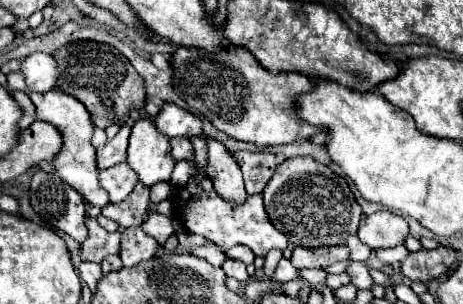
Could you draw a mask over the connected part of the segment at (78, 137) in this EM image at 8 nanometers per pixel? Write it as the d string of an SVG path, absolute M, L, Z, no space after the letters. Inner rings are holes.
M28 91L26 95L36 105L38 119L52 123L62 135L62 147L60 147L58 155L52 159L52 167L58 173L58 177L64 179L70 187L74 187L84 197L84 201L88 205L104 207L110 199L108 199L108 193L104 193L104 189L100 189L100 183L98 183L96 149L92 145L94 123L90 121L90 113L86 111L86 107L78 99L74 99L72 95L64 95L60 91L46 91L46 93Z

